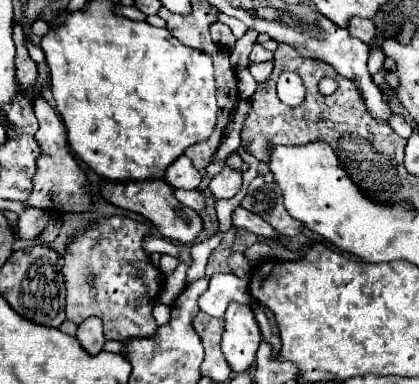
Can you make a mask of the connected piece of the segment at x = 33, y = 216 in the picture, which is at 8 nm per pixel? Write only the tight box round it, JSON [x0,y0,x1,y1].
[17,208,51,240]

